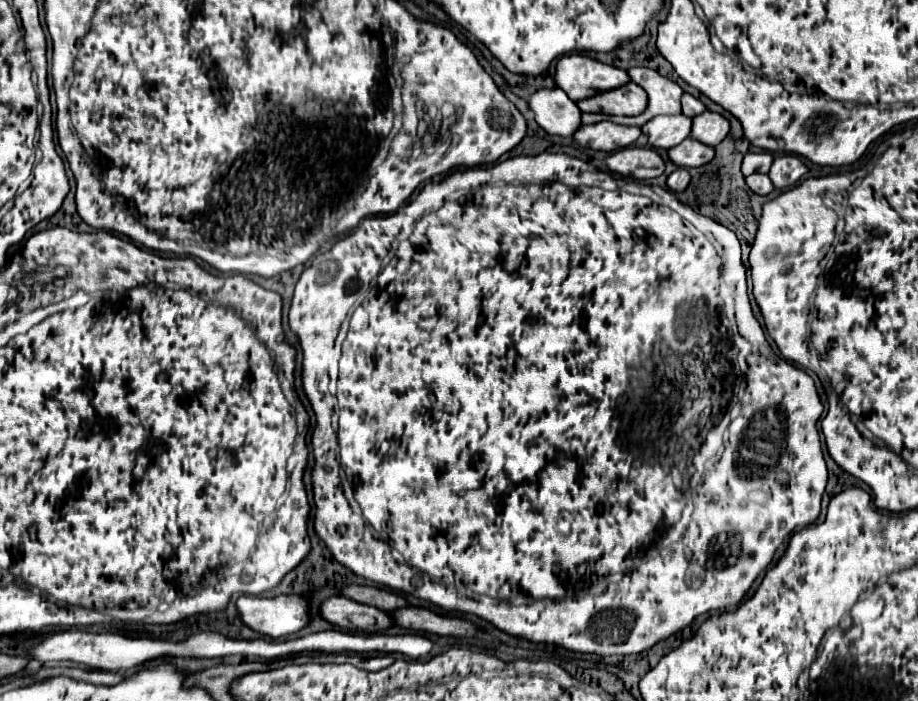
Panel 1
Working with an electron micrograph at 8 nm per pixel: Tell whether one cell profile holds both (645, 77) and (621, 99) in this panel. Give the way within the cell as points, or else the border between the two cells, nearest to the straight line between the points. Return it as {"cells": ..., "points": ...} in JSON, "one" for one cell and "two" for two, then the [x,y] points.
{"cells":"two","points":[[582,113],[605,113],[621,116],[638,116],[642,114],[648,106],[646,90],[641,88],[636,82],[630,81]]}

